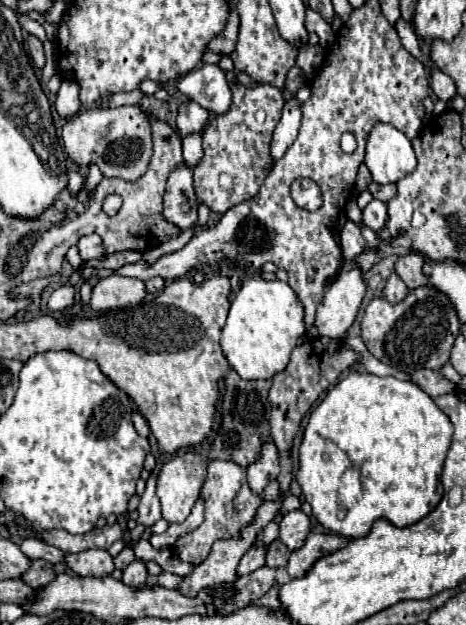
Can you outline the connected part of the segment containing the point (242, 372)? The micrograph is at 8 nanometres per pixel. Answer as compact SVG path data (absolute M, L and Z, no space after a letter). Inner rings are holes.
M246 279L242 283L242 289L232 299L230 313L222 329L220 345L222 345L222 353L228 359L230 367L234 367L242 379L272 379L278 371L286 367L290 353L298 345L298 339L304 335L304 331L306 331L304 329L304 305L286 281Z

